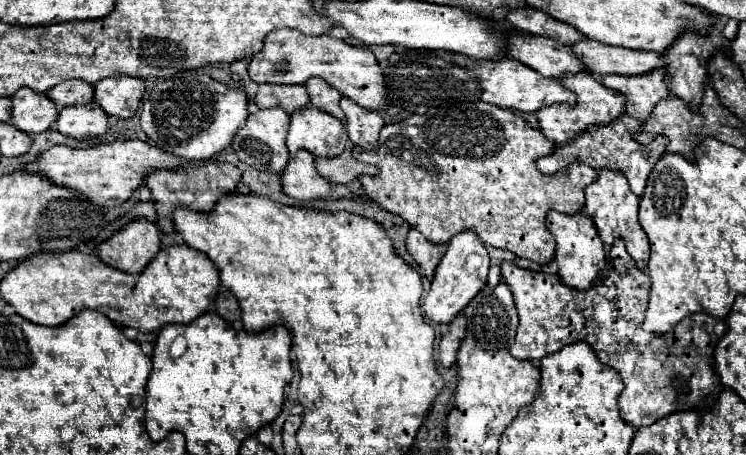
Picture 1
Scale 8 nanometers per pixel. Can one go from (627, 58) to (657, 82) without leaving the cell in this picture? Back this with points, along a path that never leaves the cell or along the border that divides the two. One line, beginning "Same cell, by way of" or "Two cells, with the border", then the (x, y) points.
Two cells, with the border (601, 80), (601, 78), (604, 75), (616, 74), (625, 76), (646, 76), (647, 74), (652, 74), (653, 72), (655, 72), (656, 69), (665, 69)

